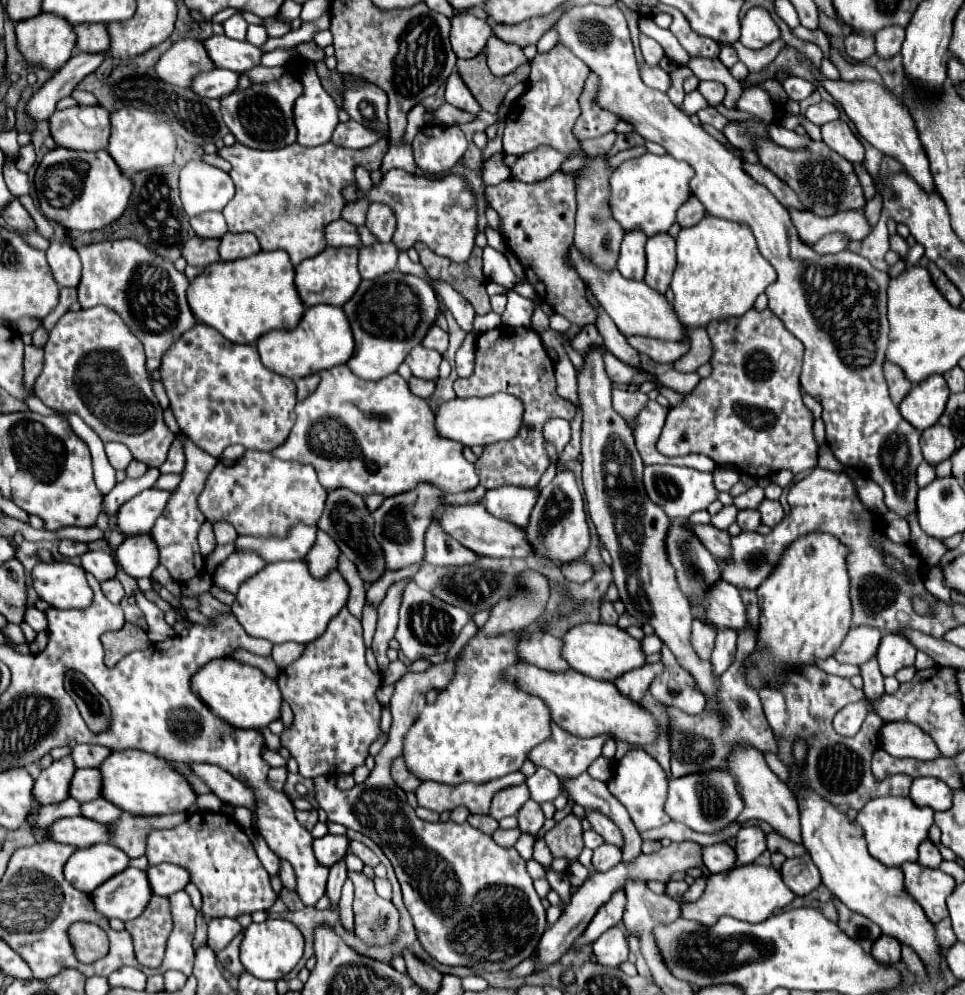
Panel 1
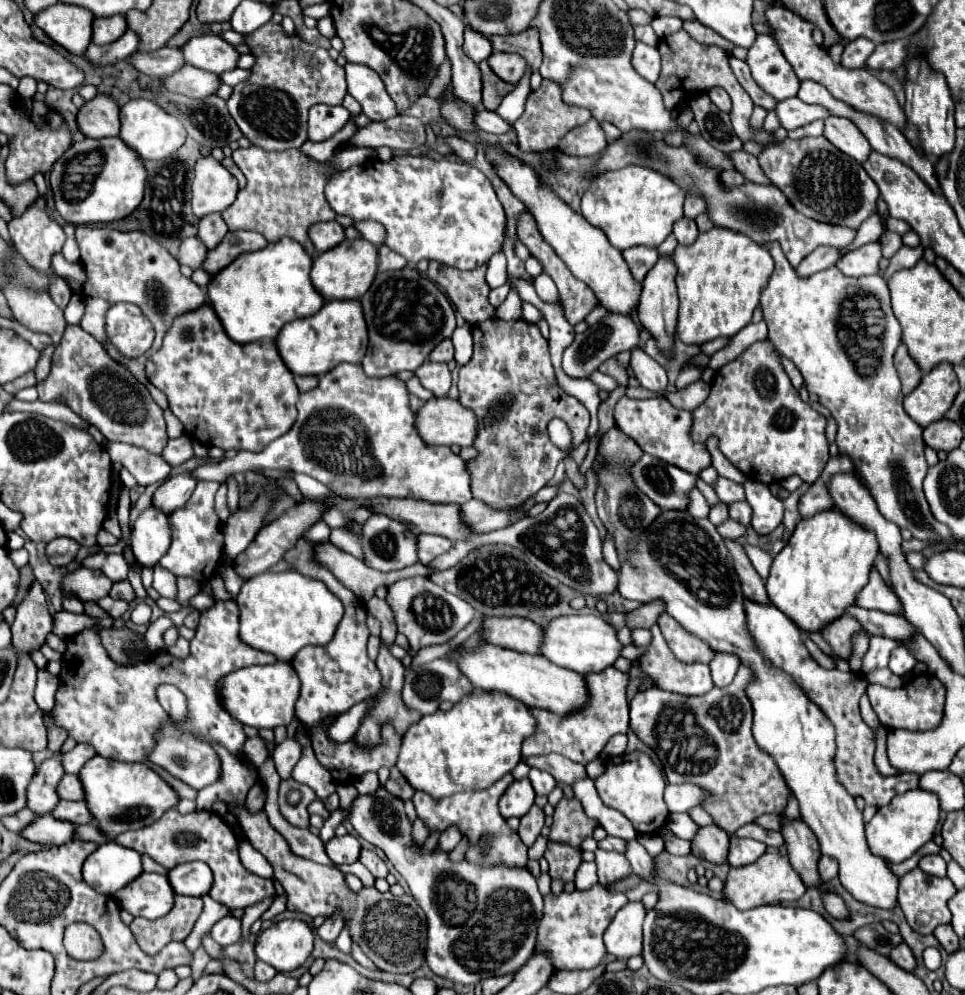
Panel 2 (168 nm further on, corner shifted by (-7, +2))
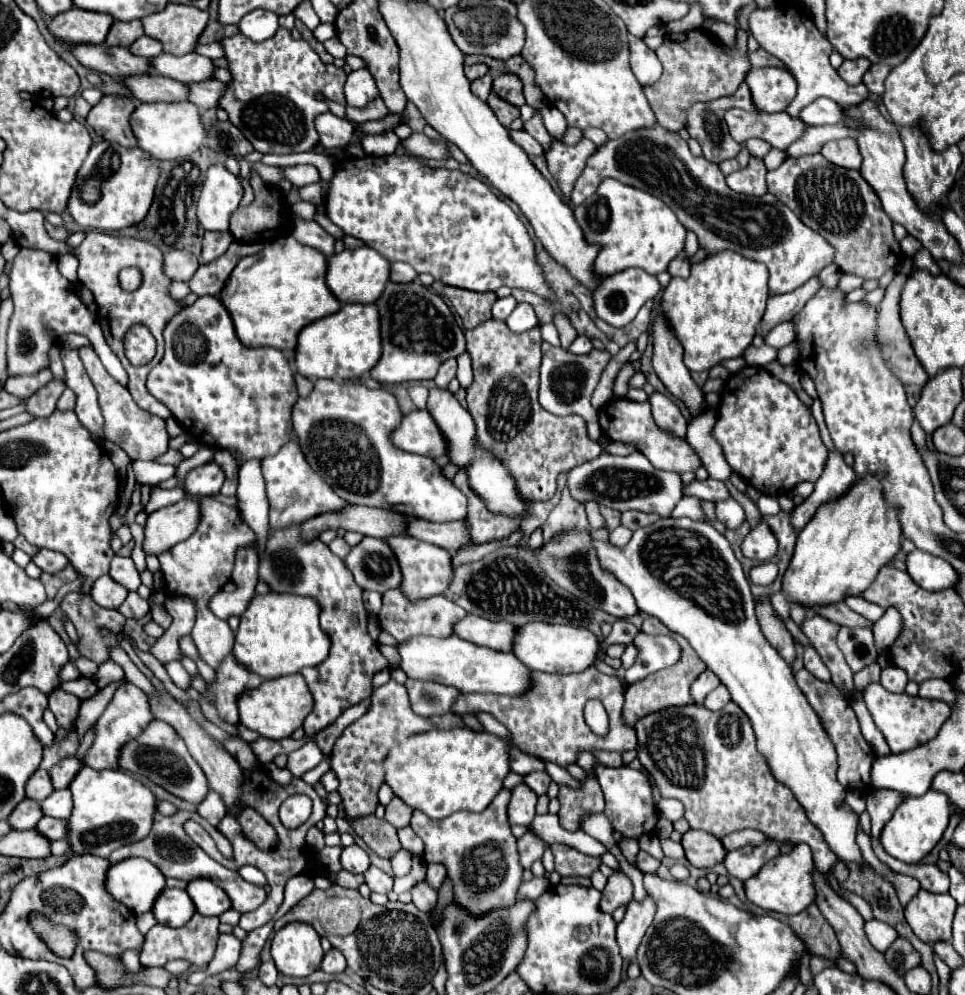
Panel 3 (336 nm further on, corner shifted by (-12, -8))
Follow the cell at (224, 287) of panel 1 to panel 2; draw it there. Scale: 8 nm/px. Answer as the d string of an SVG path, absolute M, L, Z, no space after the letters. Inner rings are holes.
M283 237L265 249L241 253L231 265L221 269L209 283L209 303L221 319L227 335L237 343L275 339L285 323L315 315L325 299L313 287L309 271L313 259L303 253L303 245Z

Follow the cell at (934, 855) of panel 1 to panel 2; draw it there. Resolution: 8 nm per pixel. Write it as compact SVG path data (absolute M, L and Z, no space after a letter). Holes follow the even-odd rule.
M927 855L919 861L919 869L925 871L927 875L935 875L935 877L945 877L945 861L941 859L941 855Z

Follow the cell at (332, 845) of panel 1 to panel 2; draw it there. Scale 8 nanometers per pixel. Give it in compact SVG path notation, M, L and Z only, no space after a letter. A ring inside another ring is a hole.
M353 835L333 837L325 849L333 863L355 863L361 853L361 845Z

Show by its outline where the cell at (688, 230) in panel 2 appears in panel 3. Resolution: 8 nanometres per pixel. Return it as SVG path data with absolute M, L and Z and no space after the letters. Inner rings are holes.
M684 251L676 259L672 259L672 263L668 265L668 273L672 277L688 277L688 273L690 273L690 259L688 259L688 255Z

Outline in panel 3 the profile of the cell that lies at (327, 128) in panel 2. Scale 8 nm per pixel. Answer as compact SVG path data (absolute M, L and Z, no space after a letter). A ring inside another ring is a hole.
M322 113L316 117L316 131L320 135L322 147L342 147L350 141L354 133L354 125L348 119L336 117L332 113Z

